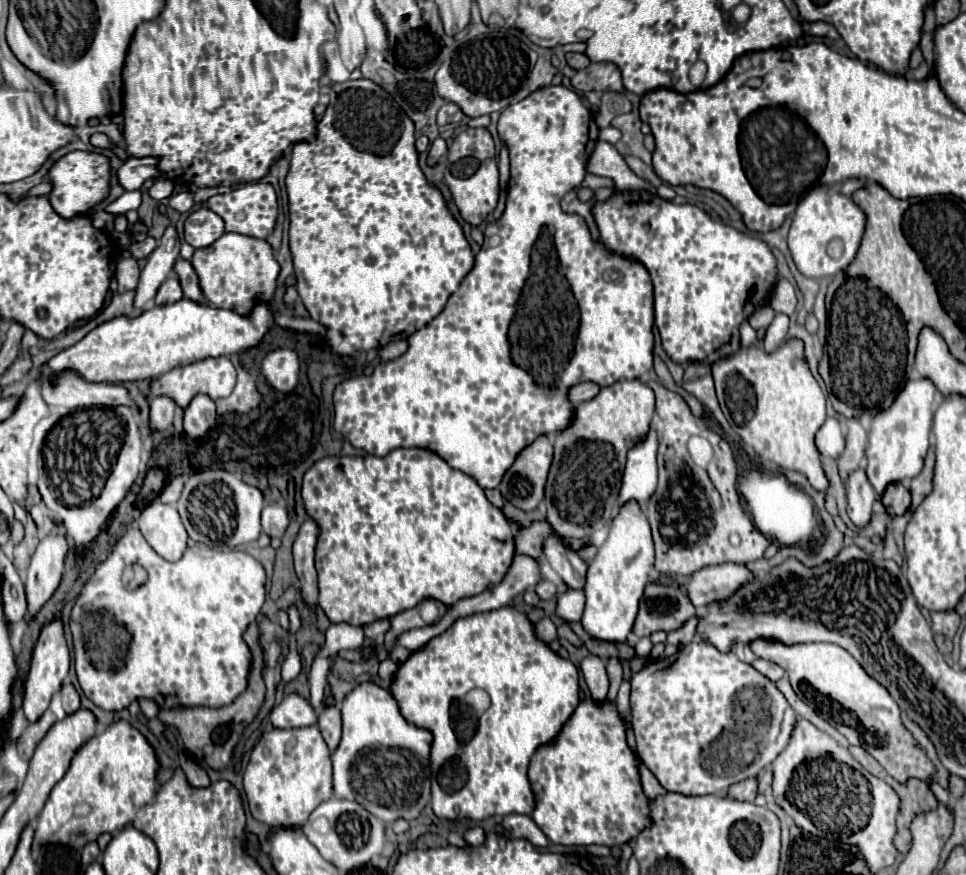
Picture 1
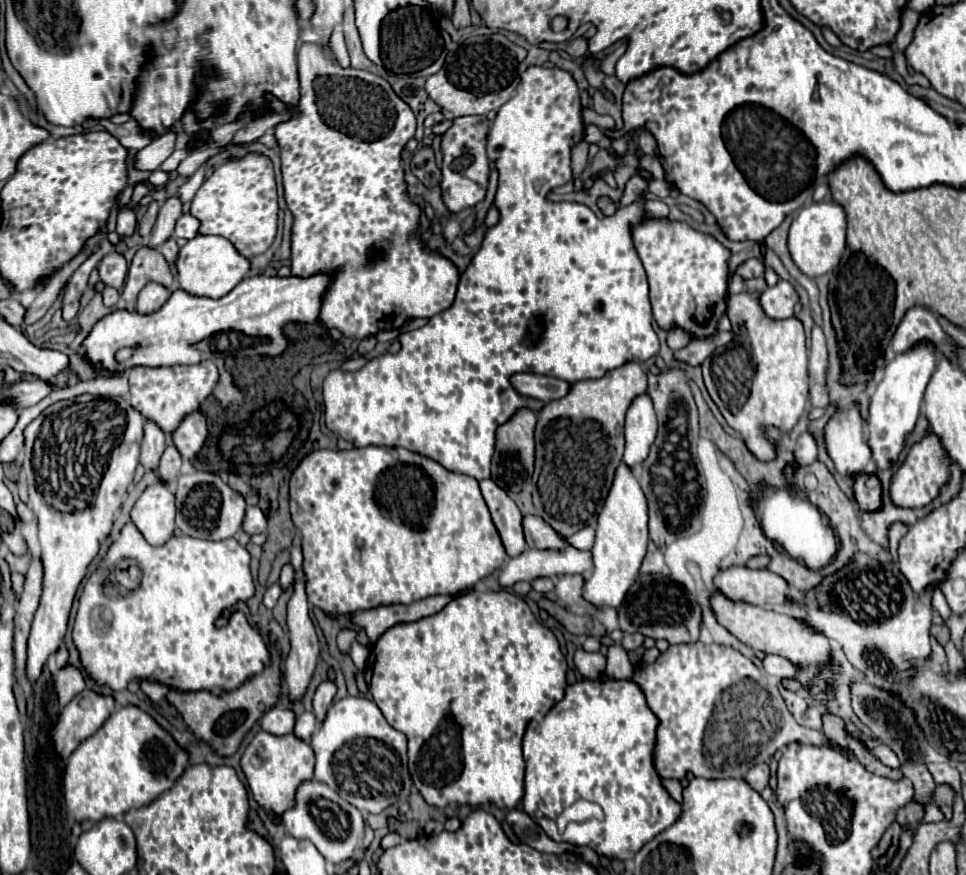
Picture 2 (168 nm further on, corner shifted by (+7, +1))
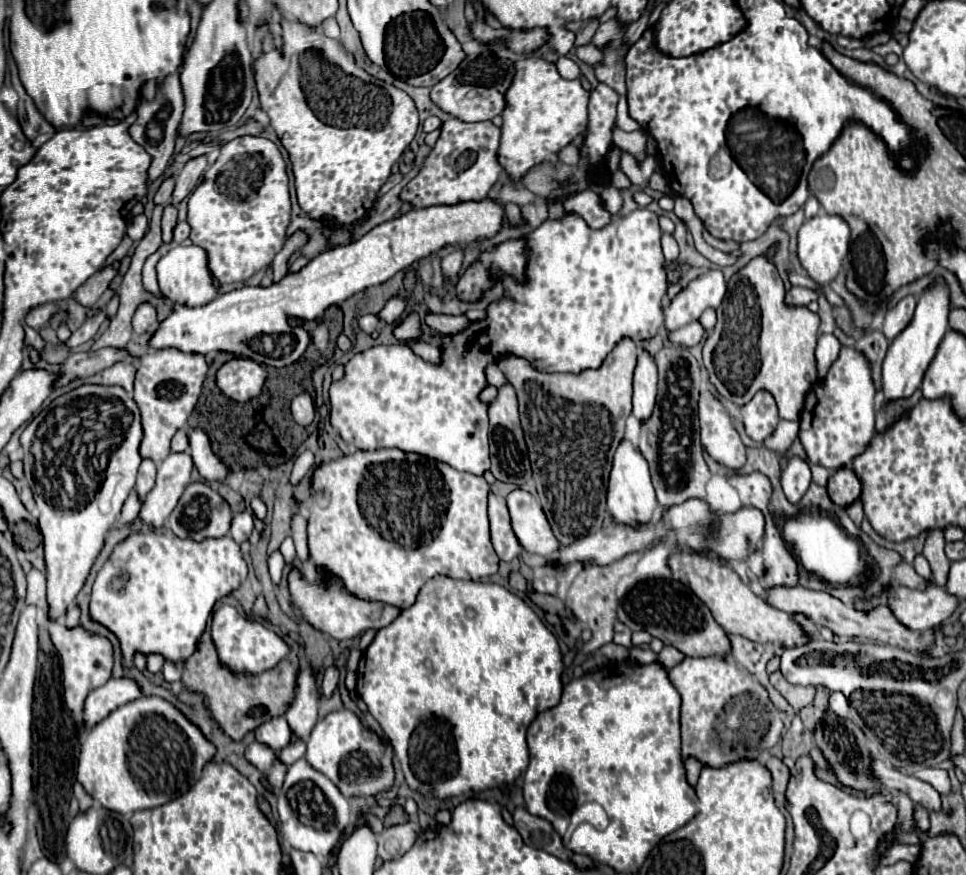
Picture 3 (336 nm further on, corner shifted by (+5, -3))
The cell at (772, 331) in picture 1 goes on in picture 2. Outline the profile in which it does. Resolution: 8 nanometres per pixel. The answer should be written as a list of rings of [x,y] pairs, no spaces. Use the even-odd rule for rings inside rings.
[[[779,280],[775,286],[761,292],[761,306],[769,318],[791,318],[793,308],[799,302],[799,294],[795,292],[793,284],[787,280]]]

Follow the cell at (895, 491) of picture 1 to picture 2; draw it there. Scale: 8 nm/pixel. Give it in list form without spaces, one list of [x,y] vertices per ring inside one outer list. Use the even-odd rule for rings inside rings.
[[[857,474],[853,478],[853,496],[861,510],[877,510],[881,506],[881,482],[875,474]]]

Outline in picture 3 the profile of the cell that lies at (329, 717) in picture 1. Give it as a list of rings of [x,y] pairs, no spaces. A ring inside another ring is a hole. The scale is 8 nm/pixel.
[[[335,666],[327,668],[327,670],[325,670],[325,676],[323,676],[323,682],[321,682],[321,692],[323,692],[325,698],[329,698],[329,696],[335,692],[337,682],[339,682],[339,672],[337,672],[337,668],[335,668]]]

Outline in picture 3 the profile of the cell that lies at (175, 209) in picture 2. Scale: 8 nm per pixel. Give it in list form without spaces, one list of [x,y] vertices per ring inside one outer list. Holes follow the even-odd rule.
[[[201,156],[201,158],[193,158],[189,160],[183,170],[179,172],[177,176],[177,184],[175,184],[175,190],[173,190],[173,196],[171,196],[171,204],[177,206],[183,198],[187,198],[191,194],[191,190],[195,188],[199,176],[205,172],[207,168],[207,158]]]

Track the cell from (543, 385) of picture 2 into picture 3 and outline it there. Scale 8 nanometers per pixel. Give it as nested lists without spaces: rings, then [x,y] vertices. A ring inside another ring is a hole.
[[[497,364],[487,366],[487,382],[489,382],[491,386],[495,386],[495,388],[501,388],[501,386],[507,384],[507,378],[505,378],[505,374],[499,370]]]

